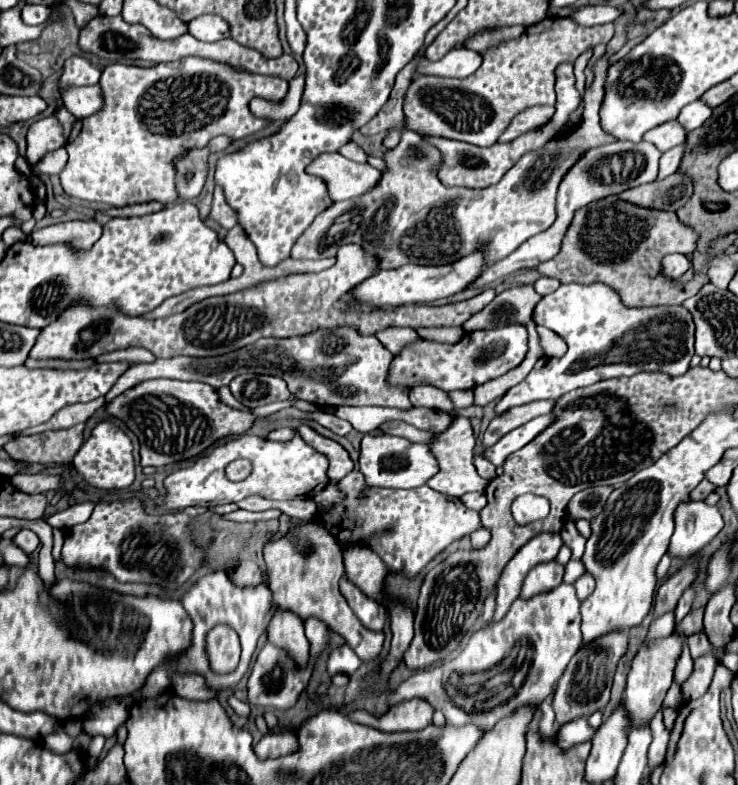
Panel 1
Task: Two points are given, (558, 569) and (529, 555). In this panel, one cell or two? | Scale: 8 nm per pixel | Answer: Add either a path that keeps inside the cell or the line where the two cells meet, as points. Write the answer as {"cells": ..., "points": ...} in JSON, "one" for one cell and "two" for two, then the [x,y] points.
{"cells":"two","points":[[520,597],[524,580],[526,579],[526,576],[534,569],[534,566],[546,562],[551,562],[552,560],[556,559]]}

